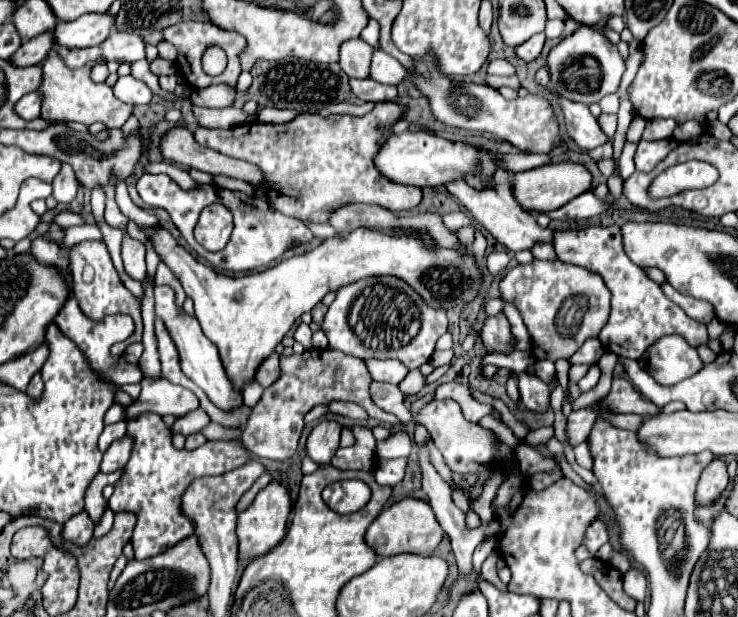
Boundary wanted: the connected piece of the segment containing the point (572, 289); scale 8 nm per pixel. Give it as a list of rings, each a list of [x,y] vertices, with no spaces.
[[[560,260],[518,264],[500,282],[500,292],[504,300],[510,300],[520,308],[524,324],[534,340],[532,354],[536,360],[568,360],[588,338],[598,338],[608,320],[610,292],[604,288],[600,276],[592,276],[592,272],[584,272],[584,268],[576,268],[574,264],[564,264]]]

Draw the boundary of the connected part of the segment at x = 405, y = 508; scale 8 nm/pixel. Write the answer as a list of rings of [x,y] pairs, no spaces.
[[[404,498],[384,508],[366,530],[366,544],[378,554],[378,558],[396,554],[430,554],[442,540],[442,528],[434,518],[432,508],[418,498]]]

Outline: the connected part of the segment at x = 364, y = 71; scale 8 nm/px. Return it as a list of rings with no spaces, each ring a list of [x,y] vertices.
[[[348,40],[340,48],[340,68],[350,78],[368,78],[370,76],[370,60],[372,60],[372,46],[364,40]]]

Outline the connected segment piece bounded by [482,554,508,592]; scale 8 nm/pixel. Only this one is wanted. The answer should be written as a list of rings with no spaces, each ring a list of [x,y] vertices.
[[[490,554],[490,556],[484,560],[484,564],[482,564],[482,576],[484,576],[490,584],[498,586],[498,590],[504,590],[504,592],[506,592],[508,588],[506,588],[506,584],[500,582],[498,572],[496,572],[496,560],[498,560],[498,554]]]

